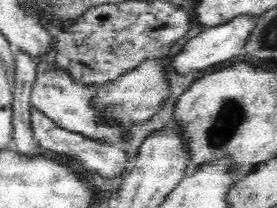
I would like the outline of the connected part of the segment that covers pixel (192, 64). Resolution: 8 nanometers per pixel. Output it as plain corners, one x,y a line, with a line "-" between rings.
238,16
212,28
203,29
197,36
188,40
181,51
171,58
170,72
176,74
190,74
206,70
206,68
226,62
244,52
246,39
250,31
256,26
256,18

